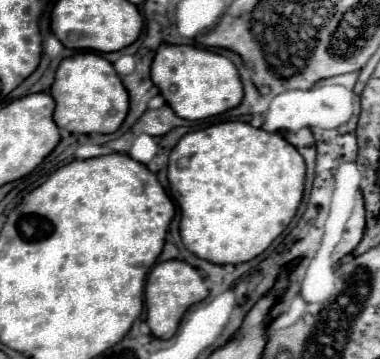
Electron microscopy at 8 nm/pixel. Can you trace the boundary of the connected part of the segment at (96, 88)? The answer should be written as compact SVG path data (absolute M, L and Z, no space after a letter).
M90 51L66 57L58 65L50 95L56 101L56 125L70 133L114 133L128 113L128 93L112 63Z

